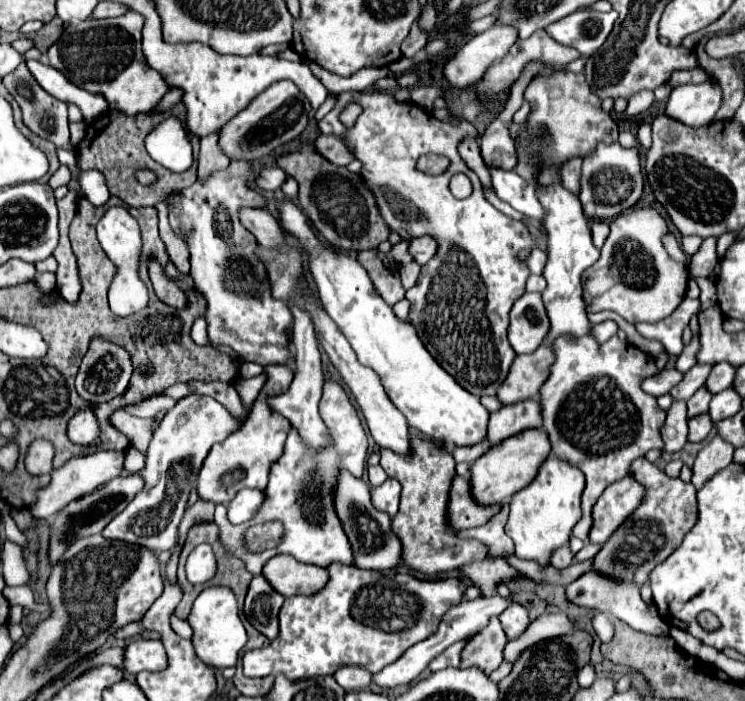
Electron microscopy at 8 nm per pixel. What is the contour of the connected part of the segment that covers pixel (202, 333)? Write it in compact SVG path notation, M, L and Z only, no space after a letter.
M203 318L195 320L193 330L191 330L191 336L193 336L193 340L195 340L199 346L213 346L213 344L209 344L209 336L207 336L207 324L205 324L205 320L203 320Z

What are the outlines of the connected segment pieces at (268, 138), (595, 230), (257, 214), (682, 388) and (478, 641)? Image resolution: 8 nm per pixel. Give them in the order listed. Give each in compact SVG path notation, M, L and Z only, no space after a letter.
M289 80L273 82L265 92L255 96L241 112L233 116L227 124L219 128L219 148L221 152L233 160L259 162L263 156L277 150L281 144L297 138L307 126L307 114L311 112L311 104L305 102L297 86Z
M591 222L591 238L597 248L603 246L605 238L609 236L609 224L607 222Z
M241 208L241 224L257 238L259 244L275 248L283 242L283 230L277 220L263 208Z
M703 364L703 366L693 366L693 368L683 376L683 380L669 392L671 398L673 398L675 402L677 402L677 400L683 400L683 402L689 400L689 398L705 384L709 372L711 372L711 366L707 366L707 364Z
M497 618L477 632L461 652L461 668L477 666L481 672L491 674L503 662L503 648L507 644L505 632Z

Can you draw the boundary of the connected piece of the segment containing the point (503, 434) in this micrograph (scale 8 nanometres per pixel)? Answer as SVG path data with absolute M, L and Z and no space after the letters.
M523 400L517 404L501 406L497 412L493 412L485 440L497 444L529 428L541 428L541 406L537 404L537 400Z

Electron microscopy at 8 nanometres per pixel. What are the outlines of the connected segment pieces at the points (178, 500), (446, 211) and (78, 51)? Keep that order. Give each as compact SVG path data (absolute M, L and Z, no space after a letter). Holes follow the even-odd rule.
M189 394L161 420L149 450L145 466L137 472L145 486L129 502L129 506L105 526L103 536L109 540L123 540L151 550L171 550L177 544L177 526L187 508L189 492L197 484L199 468L209 454L211 446L223 442L239 428L235 420L217 400L201 394Z
M351 90L351 92L341 92L335 98L337 98L335 106L319 122L319 130L321 134L333 134L345 140L355 160L363 164L359 174L365 180L365 186L373 192L377 200L377 208L385 218L385 222L389 224L389 230L397 232L401 238L431 236L437 240L437 254L431 258L431 262L421 266L417 284L409 288L405 294L405 298L411 302L409 320L417 328L417 334L423 340L425 348L431 352L431 356L467 392L475 396L485 396L485 394L493 396L501 386L501 382L507 378L509 368L517 356L507 340L507 328L509 328L511 306L517 298L525 294L525 282L529 278L527 262L519 260L519 252L533 250L535 242L529 228L523 222L507 218L487 202L477 174L459 156L457 148L463 138L479 138L477 128L463 118L457 118L459 124L437 120L431 112L425 112L411 102L397 102L393 94L383 90L365 90L365 92ZM349 102L363 104L363 114L357 118L351 130L339 122L339 114ZM421 154L443 154L449 158L451 164L445 172L437 176L425 174L417 170L417 160ZM457 172L465 172L473 182L473 194L465 200L457 200L449 192L449 178Z
M127 12L119 18L85 20L65 26L61 38L47 50L47 62L65 74L69 82L92 94L105 96L109 110L123 114L149 112L169 90L159 72L153 72L143 60L141 28L145 18Z

